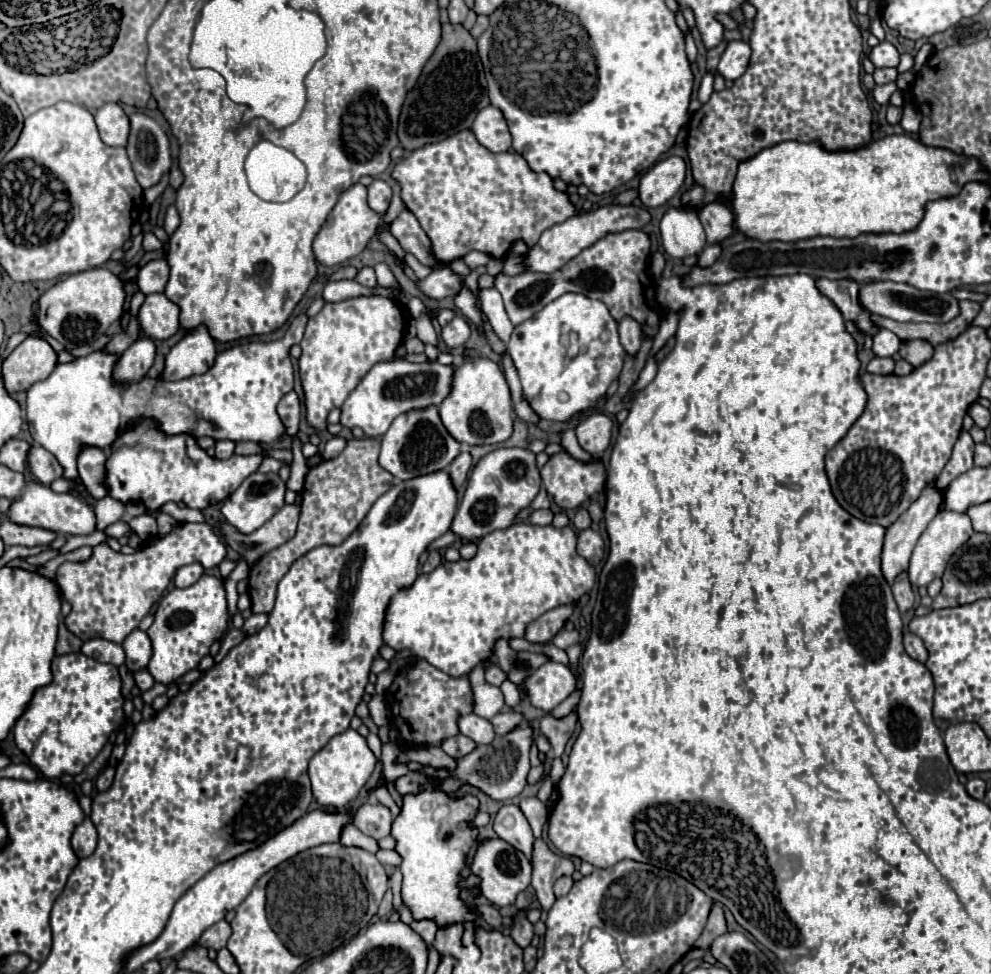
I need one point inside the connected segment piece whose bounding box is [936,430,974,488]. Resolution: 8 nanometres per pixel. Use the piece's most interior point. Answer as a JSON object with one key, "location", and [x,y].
{"location":[961,460]}

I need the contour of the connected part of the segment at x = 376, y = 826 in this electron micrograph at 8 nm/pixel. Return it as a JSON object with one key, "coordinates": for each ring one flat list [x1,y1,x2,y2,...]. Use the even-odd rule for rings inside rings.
{"coordinates":[[368,802,356,810,352,822,366,836,382,840,382,838,390,836,390,826,394,824,394,814,390,812,390,808,382,806,380,802]]}

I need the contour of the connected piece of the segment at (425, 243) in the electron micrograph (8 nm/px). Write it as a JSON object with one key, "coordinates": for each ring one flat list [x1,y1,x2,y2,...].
{"coordinates":[[402,210,396,216,396,220,390,224,390,232,400,242,402,250,408,254,414,254,418,262,432,268,438,266,438,262,432,258,432,252,430,252,430,240,410,210]]}

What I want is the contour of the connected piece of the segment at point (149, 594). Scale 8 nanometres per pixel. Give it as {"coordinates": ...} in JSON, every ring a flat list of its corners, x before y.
{"coordinates":[[188,522,176,524,174,532,164,538,150,538,136,554,118,554,112,552,106,544,94,546,94,554,88,562,64,562,58,566,58,586,72,606,72,612,66,618,66,626,82,640,104,638,116,644,124,642,122,648,126,652,126,666,132,672,142,670,152,658,152,642,146,632,136,628,164,594,174,572,180,566,192,562,198,562,204,568,214,568,224,560,224,556,226,546,222,544,214,526]]}

